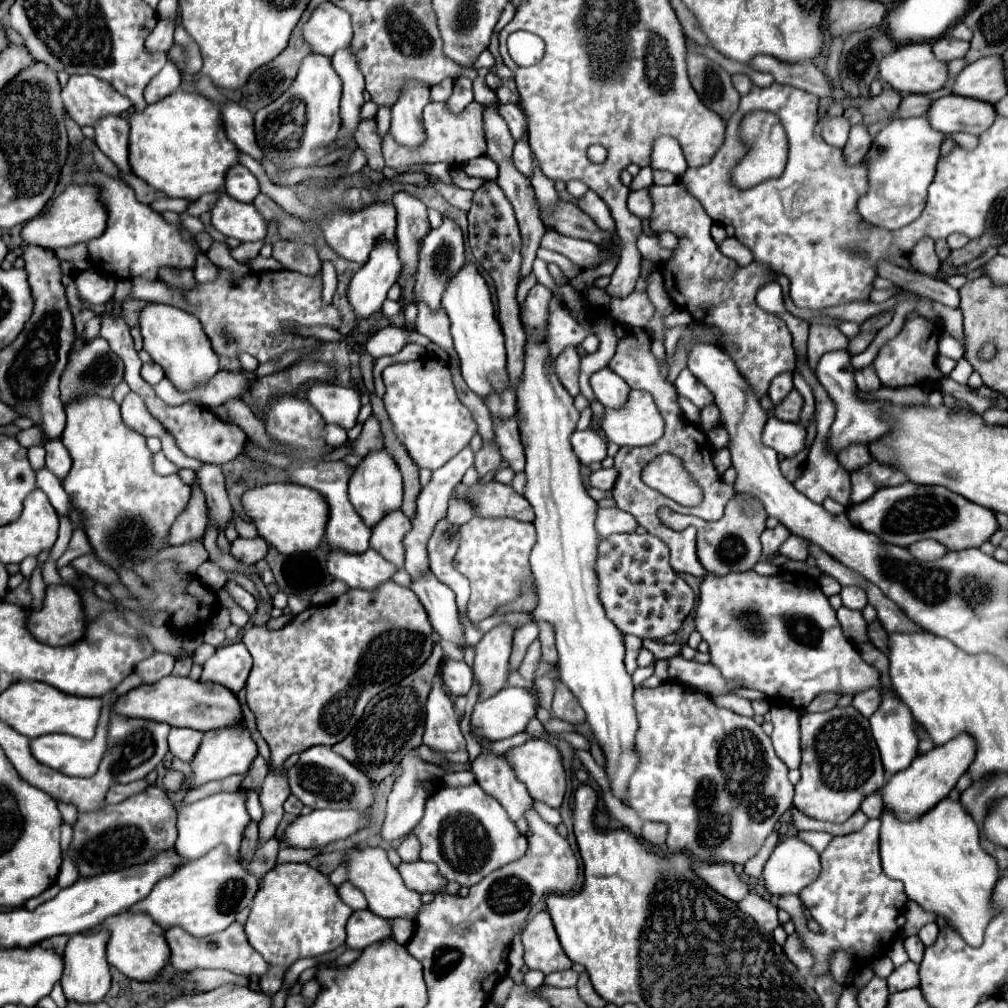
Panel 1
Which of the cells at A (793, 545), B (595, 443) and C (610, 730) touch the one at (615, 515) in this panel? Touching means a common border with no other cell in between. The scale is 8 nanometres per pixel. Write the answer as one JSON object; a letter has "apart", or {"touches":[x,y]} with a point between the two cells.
{"A":"apart","B":"apart","C":{"touches":[594,523]}}

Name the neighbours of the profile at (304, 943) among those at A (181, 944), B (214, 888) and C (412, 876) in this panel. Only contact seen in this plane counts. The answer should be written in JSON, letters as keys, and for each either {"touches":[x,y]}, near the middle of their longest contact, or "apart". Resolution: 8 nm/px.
{"A":{"touches":[255,951]},"B":{"touches":[254,897]},"C":"apart"}

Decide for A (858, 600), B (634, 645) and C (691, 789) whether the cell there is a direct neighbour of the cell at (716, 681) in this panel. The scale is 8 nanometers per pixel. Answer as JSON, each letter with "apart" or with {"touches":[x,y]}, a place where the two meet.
{"A":"apart","B":"apart","C":{"touches":[690,687]}}

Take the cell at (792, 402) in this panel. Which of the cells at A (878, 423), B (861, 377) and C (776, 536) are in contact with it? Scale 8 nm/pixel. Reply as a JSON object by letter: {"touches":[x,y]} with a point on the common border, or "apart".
{"A":"apart","B":"apart","C":"apart"}

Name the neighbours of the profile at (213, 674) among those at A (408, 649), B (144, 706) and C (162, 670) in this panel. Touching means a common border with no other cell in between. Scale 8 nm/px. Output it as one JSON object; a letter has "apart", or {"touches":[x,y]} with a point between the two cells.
{"A":{"touches":[252,661]},"B":{"touches":[219,683]},"C":"apart"}

